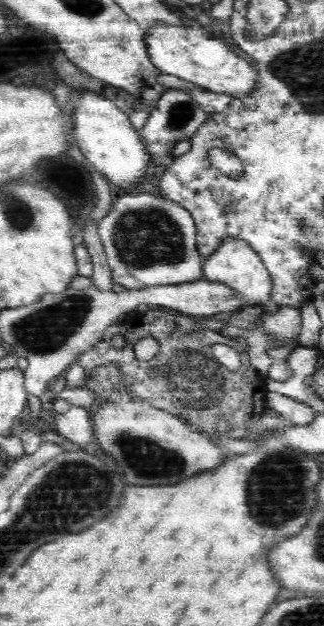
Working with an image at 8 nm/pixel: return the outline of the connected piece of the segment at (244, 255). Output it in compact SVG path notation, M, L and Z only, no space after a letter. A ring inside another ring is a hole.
M226 235L223 236L219 241L217 248L210 253L204 259L204 278L209 280L216 280L217 283L222 283L223 285L228 285L234 295L238 295L244 301L245 305L262 305L266 311L266 315L271 315L271 313L277 313L281 306L287 305L276 305L273 303L273 282L270 281L270 273L262 262L260 255L252 248L249 244L245 243L243 239L236 239L236 236Z

